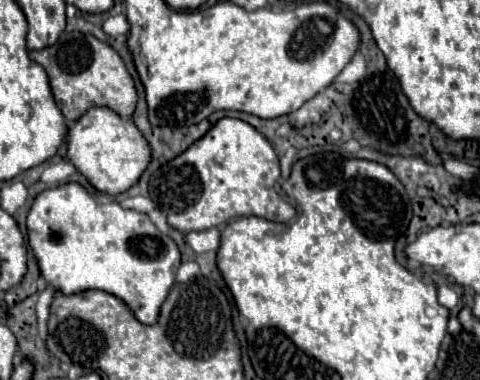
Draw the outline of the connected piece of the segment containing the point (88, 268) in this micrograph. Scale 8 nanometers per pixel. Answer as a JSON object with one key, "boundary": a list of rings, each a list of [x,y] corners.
{"boundary":[[[74,182],[58,188],[48,188],[38,194],[28,214],[28,238],[30,238],[34,256],[38,260],[40,272],[46,278],[48,286],[64,294],[84,292],[88,288],[104,290],[120,298],[142,324],[156,322],[160,304],[166,300],[166,294],[174,284],[172,262],[174,262],[174,274],[180,266],[180,252],[176,242],[172,244],[172,238],[162,234],[150,222],[148,216],[136,210],[126,210],[118,202],[98,204],[80,184],[74,184]]]}

